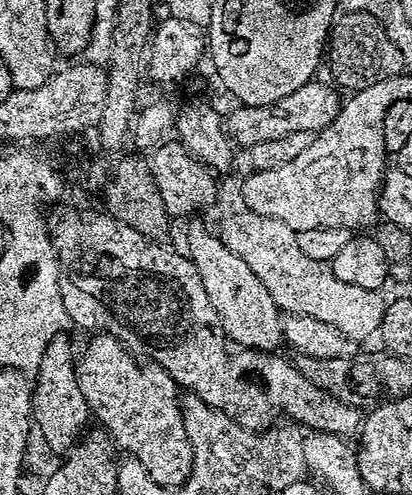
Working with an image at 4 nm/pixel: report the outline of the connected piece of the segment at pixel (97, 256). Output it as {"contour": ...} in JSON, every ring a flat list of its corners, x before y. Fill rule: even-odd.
{"contour":[[83,199,75,200,79,201,56,203,56,213,49,220,49,233,53,238,54,248,55,245,59,248,59,257,63,260,61,277,65,282,66,303,70,316,76,322,86,323,88,326,132,325,135,329,143,329,147,325,147,341,151,344,148,346,165,359,168,368,180,379,184,390,196,391,206,401,211,401,231,413,237,413,242,422,253,429,268,430,285,414,288,420,305,423,316,432,349,437,358,427,360,430,363,423,360,410,321,391,284,354,255,351,246,357,235,357,237,333,231,317,222,309,218,297,215,296,215,289,209,285,207,276,198,263,194,260,186,261,183,253,173,252,144,233,124,231,122,228,111,229,113,214,110,211],[247,366,266,382,265,388,260,388,253,380,246,379]]}

